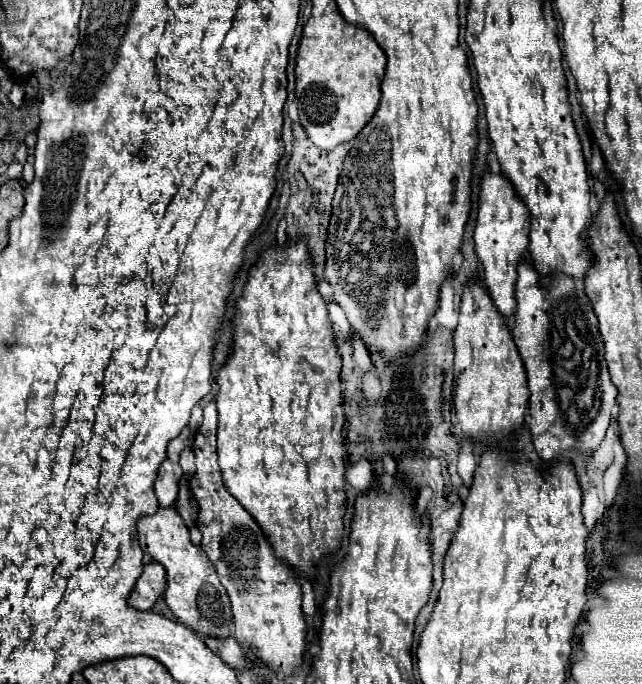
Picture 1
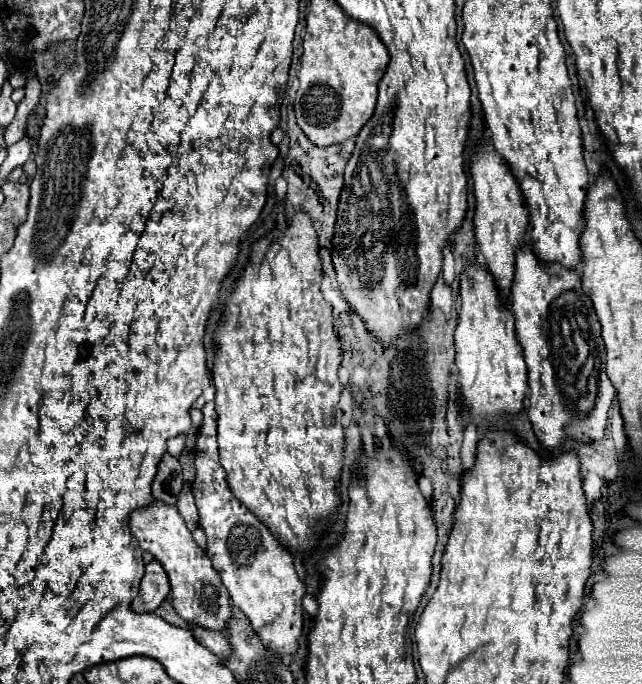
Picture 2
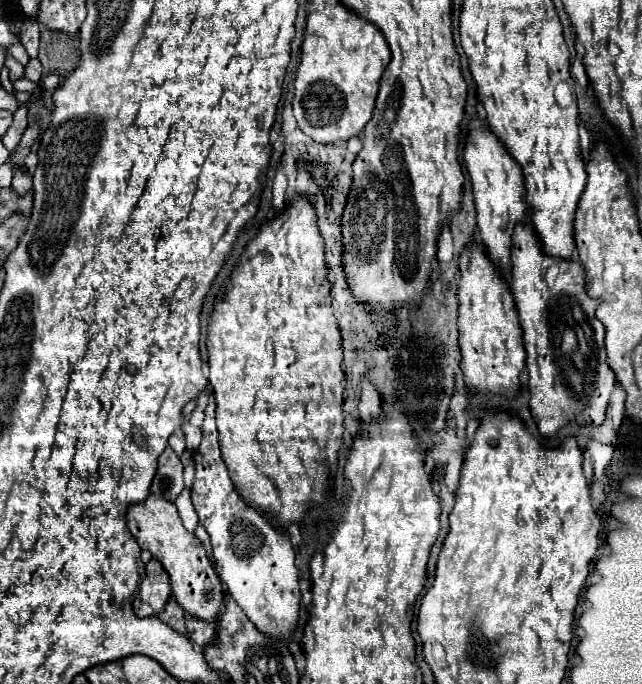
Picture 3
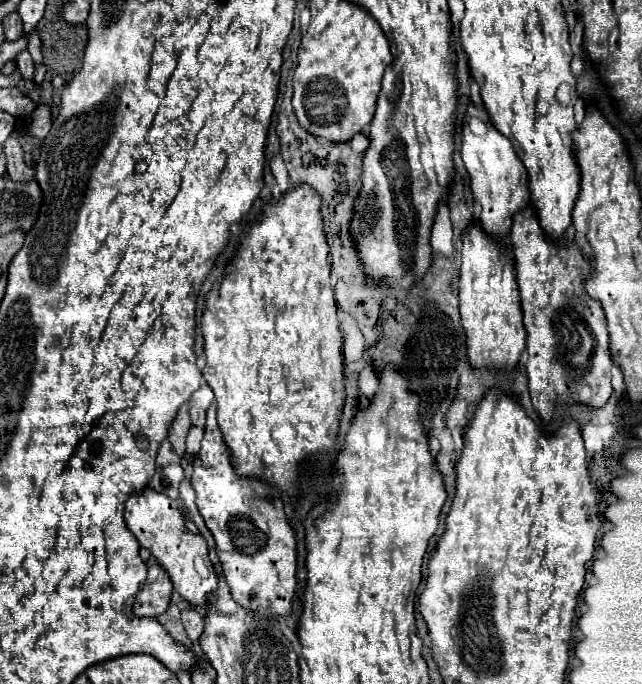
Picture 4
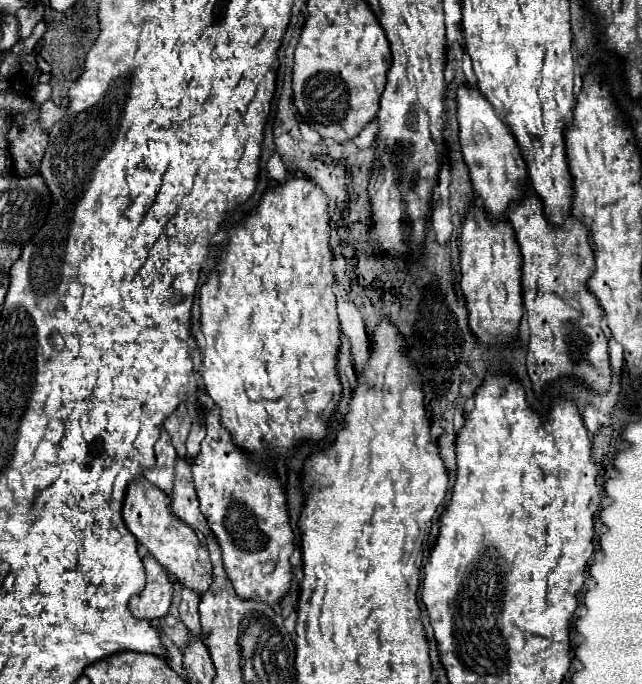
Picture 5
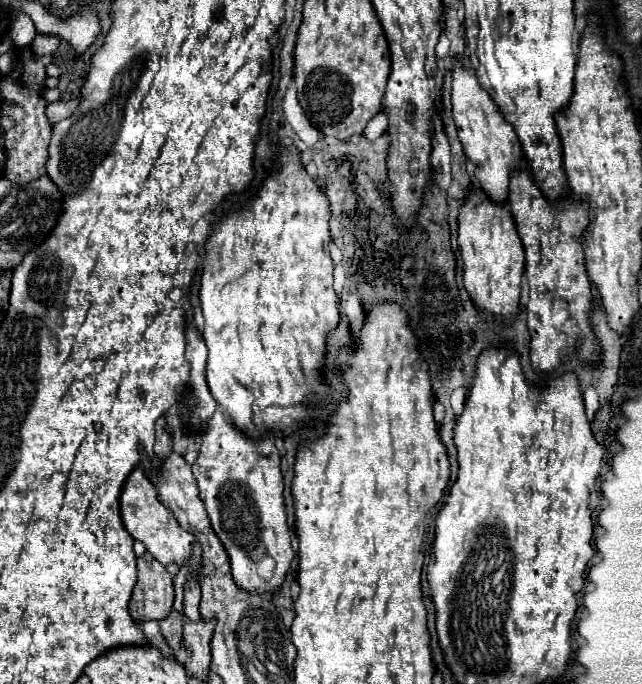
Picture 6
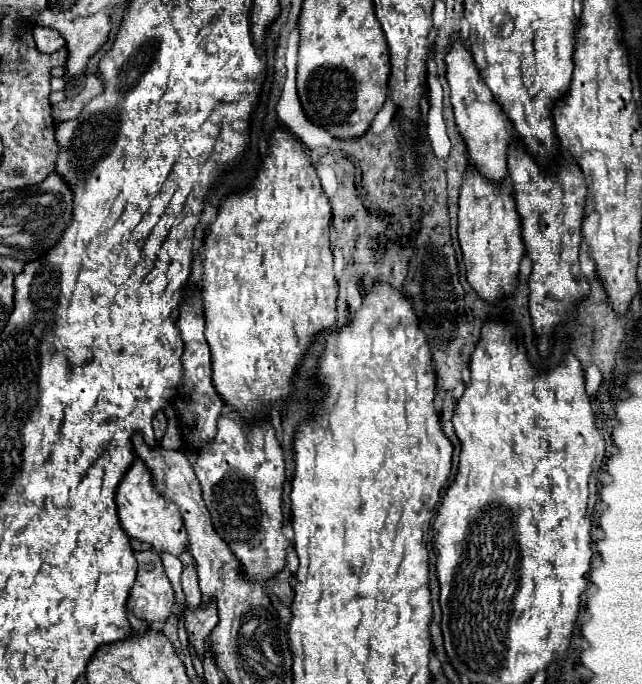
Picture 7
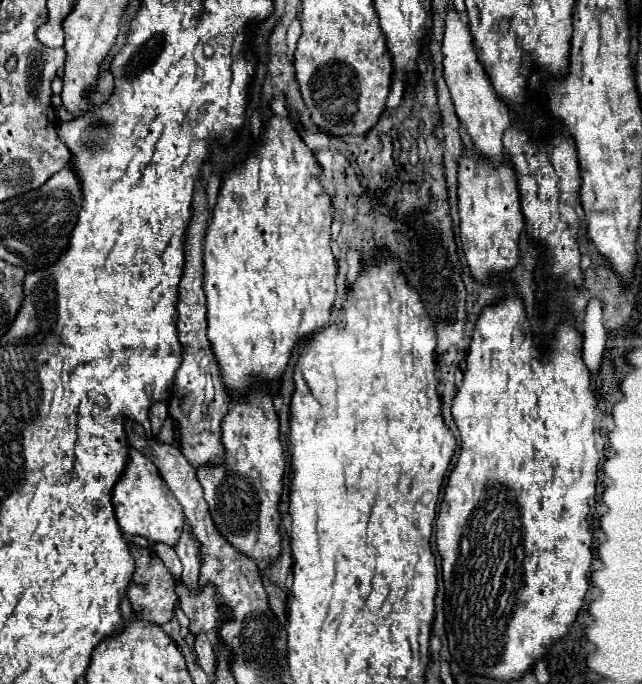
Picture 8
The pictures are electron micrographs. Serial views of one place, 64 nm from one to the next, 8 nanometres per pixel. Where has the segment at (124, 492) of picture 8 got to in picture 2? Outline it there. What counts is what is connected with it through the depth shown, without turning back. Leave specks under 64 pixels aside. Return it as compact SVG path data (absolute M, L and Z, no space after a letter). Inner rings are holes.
M160 500L150 506L138 508L138 512L130 516L130 530L138 538L140 548L144 552L150 552L164 566L170 580L168 600L182 616L182 620L190 622L190 626L224 632L232 620L228 590L224 588L218 572L208 560L208 554L194 542L192 532L186 528L178 508L160 504Z

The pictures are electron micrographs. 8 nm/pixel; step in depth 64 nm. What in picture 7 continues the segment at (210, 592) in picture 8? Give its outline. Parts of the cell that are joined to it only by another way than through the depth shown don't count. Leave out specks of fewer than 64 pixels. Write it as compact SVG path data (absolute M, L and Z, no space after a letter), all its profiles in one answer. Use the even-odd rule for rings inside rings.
M208 604L208 608L198 608L196 612L188 612L186 610L186 634L190 640L190 646L194 648L196 656L200 660L204 660L204 652L206 652L206 640L218 620L216 616L216 604Z

